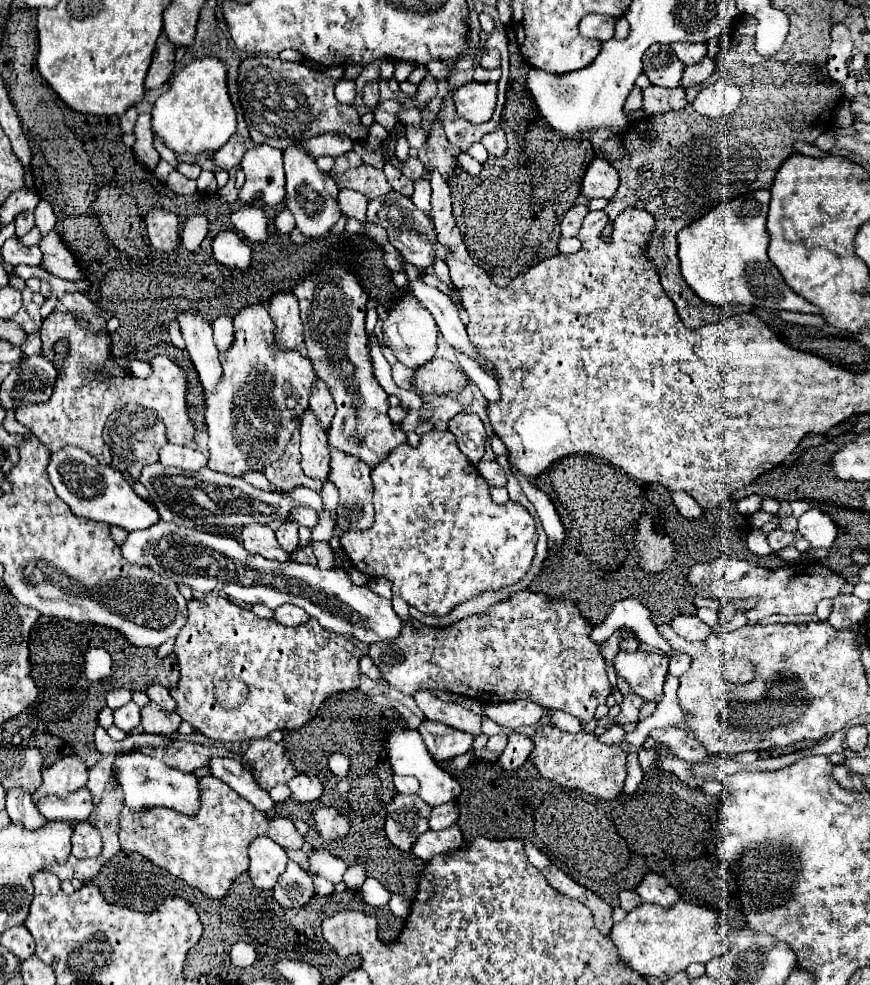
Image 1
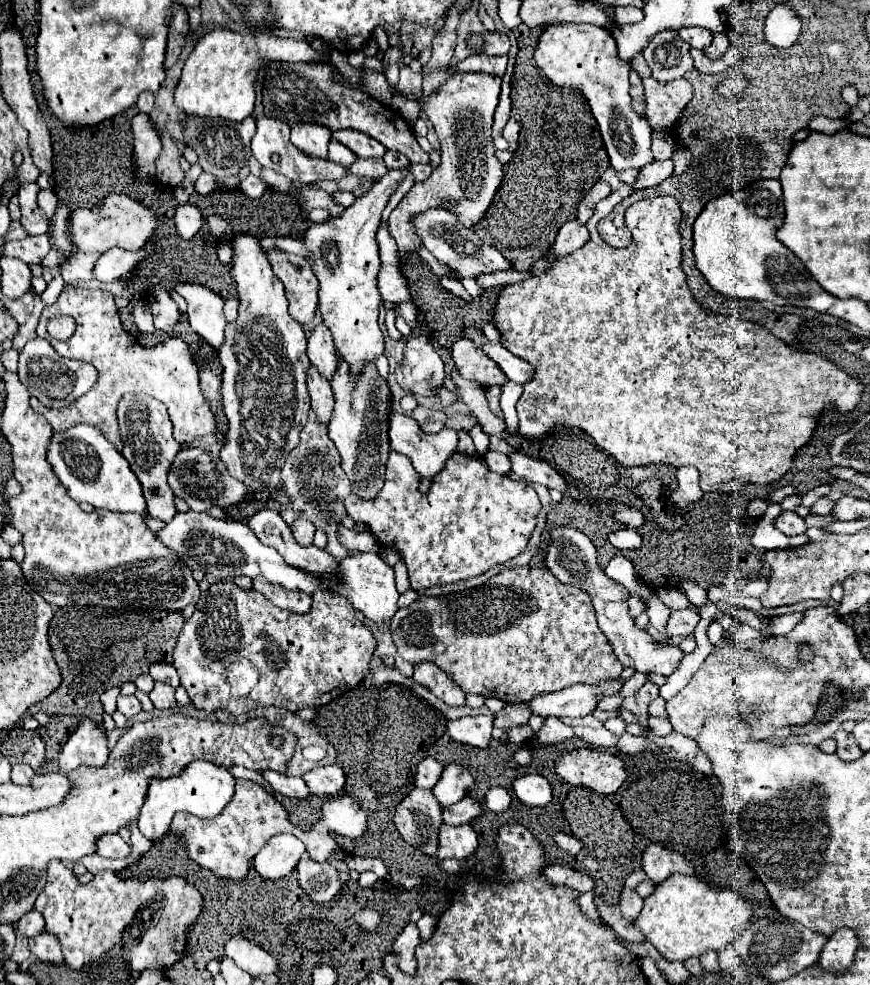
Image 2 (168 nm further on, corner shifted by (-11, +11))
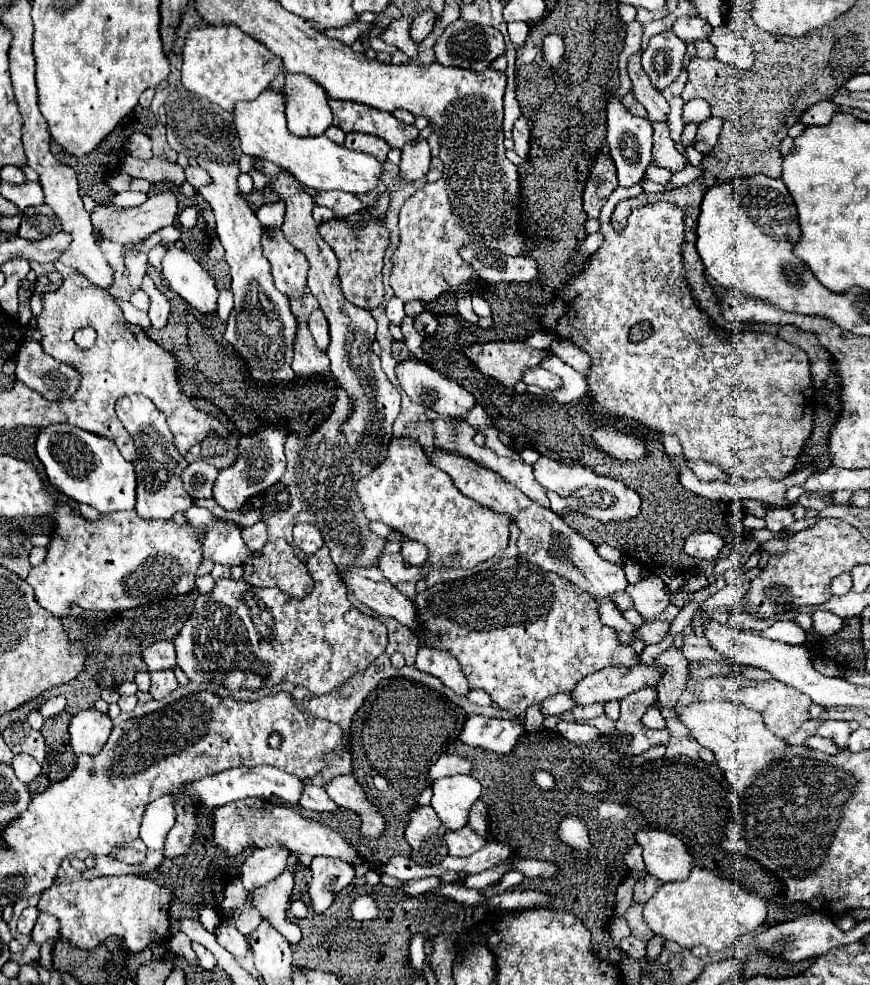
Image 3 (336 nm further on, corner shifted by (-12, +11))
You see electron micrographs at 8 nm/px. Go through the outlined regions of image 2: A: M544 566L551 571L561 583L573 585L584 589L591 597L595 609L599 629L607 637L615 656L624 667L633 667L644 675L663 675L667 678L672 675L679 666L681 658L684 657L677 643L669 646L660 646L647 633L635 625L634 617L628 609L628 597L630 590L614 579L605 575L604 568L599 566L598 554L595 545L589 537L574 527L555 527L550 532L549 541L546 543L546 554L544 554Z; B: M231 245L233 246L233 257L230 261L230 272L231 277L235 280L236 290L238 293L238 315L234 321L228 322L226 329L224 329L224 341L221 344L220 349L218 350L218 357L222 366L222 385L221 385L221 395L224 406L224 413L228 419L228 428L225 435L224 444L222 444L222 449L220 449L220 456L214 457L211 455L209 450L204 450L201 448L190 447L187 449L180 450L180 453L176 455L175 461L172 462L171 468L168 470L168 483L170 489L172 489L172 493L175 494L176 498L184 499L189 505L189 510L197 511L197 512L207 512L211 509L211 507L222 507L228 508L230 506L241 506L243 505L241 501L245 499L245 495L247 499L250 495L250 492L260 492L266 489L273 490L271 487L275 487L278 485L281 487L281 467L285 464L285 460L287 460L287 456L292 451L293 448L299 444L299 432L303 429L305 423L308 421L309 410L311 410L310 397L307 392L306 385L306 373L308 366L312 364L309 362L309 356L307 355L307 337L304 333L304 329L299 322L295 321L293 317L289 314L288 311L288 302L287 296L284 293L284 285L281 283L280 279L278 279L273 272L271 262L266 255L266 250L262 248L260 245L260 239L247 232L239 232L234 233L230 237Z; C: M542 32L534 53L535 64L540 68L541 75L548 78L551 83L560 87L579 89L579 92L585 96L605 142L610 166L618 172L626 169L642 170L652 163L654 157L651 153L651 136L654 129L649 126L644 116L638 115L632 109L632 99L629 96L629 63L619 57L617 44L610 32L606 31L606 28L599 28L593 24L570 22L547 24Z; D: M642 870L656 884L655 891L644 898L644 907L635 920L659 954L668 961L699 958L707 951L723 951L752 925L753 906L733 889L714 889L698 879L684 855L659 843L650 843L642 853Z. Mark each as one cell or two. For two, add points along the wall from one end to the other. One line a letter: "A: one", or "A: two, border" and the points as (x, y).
A: one
B: two, border (220, 456), (220, 460), (226, 470), (250, 491)
C: one
D: two, border (694, 874), (688, 875), (675, 872), (656, 884)

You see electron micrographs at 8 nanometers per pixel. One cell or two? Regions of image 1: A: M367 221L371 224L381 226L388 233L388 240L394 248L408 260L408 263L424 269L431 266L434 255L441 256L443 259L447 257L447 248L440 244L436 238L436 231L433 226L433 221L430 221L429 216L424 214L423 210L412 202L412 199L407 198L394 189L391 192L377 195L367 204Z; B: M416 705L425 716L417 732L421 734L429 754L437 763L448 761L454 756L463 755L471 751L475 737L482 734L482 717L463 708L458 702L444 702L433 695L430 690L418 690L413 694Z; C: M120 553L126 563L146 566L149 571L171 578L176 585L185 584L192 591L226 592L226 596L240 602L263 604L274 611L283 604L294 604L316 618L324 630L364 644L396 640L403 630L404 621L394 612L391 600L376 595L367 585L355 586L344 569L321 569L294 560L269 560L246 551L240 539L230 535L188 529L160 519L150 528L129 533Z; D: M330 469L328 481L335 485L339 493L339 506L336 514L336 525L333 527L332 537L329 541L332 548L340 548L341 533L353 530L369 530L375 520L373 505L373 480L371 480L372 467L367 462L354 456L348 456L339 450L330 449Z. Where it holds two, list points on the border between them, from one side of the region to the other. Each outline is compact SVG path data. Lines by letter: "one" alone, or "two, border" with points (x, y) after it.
A: one
B: two, border (425, 719), (446, 723), (474, 737)
C: one
D: one

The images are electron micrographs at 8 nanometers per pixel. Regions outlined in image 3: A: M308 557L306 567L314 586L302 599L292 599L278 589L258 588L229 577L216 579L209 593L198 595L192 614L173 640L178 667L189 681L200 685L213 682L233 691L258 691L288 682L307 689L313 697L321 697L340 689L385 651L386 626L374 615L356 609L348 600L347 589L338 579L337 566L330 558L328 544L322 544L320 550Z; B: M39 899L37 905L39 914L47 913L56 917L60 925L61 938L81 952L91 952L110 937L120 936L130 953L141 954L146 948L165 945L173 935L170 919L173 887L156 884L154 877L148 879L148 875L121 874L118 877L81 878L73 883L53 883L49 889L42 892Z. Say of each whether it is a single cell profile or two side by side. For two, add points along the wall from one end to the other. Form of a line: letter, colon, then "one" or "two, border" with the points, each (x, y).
A: one
B: one

